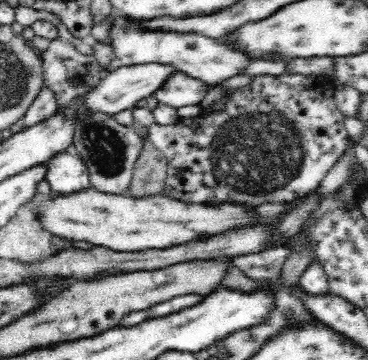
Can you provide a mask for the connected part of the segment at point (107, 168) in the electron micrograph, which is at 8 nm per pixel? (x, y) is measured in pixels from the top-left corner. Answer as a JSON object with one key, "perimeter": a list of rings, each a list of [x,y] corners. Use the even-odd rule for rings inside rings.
{"perimeter":[[[88,107],[75,111],[74,125],[72,144],[87,166],[91,187],[108,194],[127,194],[133,180],[133,166],[144,142],[139,137],[140,130],[130,125],[118,123],[111,115],[107,115],[101,111],[92,111]]]}

